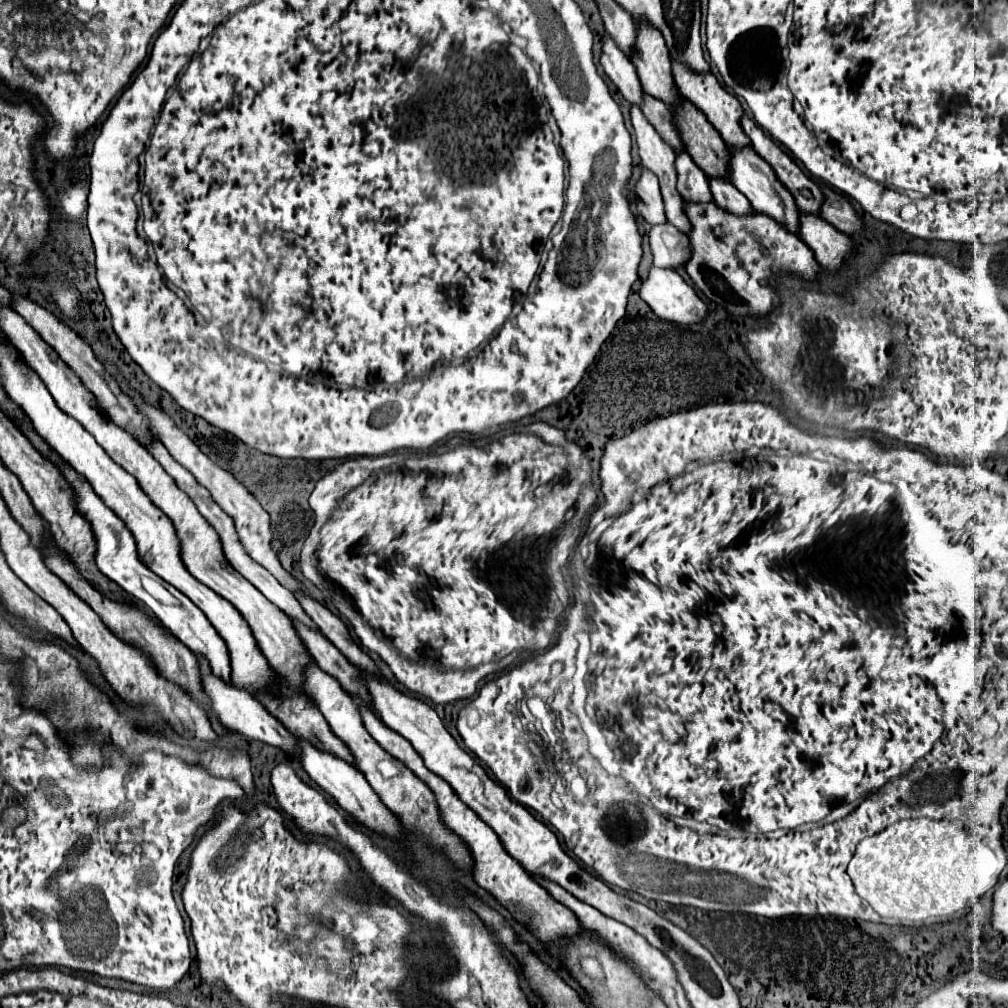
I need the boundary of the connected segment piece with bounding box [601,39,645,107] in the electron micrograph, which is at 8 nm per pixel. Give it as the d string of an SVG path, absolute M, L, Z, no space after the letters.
M605 39L603 55L601 55L601 65L603 65L607 77L617 85L621 95L629 103L641 107L645 91L641 87L639 75L637 75L633 63L625 55L621 55L621 51L617 51L617 45L613 43L613 39Z

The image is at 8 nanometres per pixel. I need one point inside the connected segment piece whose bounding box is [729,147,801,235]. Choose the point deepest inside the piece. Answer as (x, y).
(752, 175)

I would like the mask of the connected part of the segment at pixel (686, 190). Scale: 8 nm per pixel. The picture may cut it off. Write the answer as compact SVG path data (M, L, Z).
M687 153L677 155L675 167L677 167L677 175L679 175L677 189L687 203L709 203L709 201L713 201L707 175L701 173L701 169L693 163L693 159Z

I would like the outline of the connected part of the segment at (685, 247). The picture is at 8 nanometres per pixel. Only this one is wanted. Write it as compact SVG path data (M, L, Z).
M671 223L653 225L649 231L649 245L653 251L655 267L677 269L691 259L691 245L687 235L677 231Z

